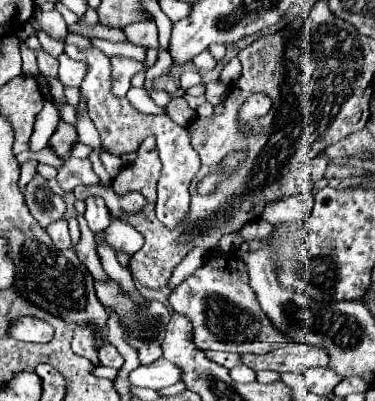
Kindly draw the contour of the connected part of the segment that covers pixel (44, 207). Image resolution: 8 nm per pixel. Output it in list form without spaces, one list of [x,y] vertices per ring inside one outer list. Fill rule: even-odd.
[[[36,174],[34,180],[28,182],[24,196],[30,214],[38,220],[42,228],[48,228],[56,220],[62,220],[66,214],[66,202],[48,188],[46,180],[40,174]]]

